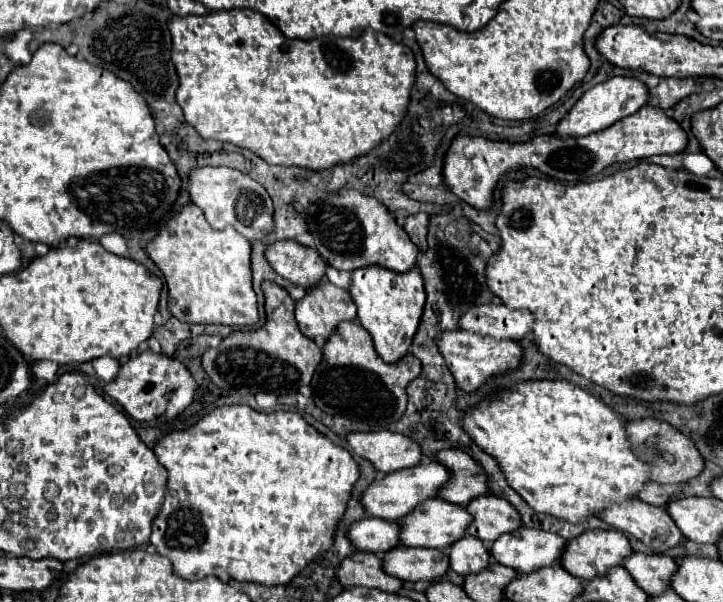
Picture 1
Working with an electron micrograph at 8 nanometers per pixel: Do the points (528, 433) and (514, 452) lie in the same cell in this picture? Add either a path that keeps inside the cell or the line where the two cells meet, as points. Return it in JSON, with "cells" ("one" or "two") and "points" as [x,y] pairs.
{"cells":"one","points":[[517,441]]}

